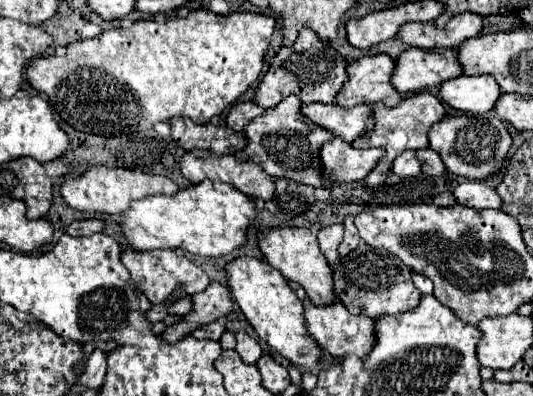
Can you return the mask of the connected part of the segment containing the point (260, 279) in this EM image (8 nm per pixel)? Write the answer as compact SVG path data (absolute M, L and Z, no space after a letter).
M240 256L228 262L224 270L228 278L228 288L234 294L238 308L244 312L246 320L250 322L258 338L264 340L282 358L290 360L294 366L302 370L316 366L322 350L318 348L318 344L314 344L314 340L306 332L302 320L304 306L288 286L286 278L280 274L280 270L270 266L266 260L258 260L250 256Z

